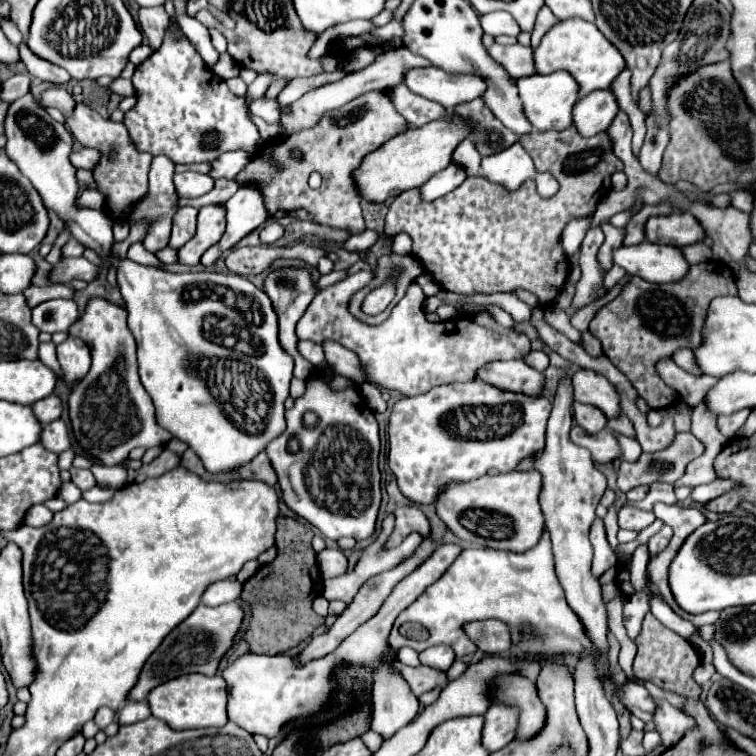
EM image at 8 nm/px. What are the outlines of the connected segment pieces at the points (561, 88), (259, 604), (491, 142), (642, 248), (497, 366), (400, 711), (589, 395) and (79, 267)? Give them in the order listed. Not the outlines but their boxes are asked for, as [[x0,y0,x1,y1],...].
[[518,71,578,131],[240,517,324,655],[454,99,518,157],[614,243,690,283],[478,361,544,395],[370,661,418,739],[572,369,622,419],[50,257,100,283]]

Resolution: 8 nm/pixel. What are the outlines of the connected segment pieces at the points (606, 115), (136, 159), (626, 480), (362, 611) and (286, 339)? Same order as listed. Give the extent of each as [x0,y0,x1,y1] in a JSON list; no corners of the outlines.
[[574,89,620,137],[66,105,152,221],[618,433,704,491],[296,535,438,661],[266,267,316,379]]

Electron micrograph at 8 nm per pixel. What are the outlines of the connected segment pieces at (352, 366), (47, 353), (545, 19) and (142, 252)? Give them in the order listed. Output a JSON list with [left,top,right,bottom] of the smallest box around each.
[[322,341,368,385],[38,341,64,379],[532,7,556,47],[127,243,160,267]]

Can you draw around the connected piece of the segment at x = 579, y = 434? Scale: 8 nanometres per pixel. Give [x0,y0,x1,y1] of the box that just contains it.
[570,425,622,465]

